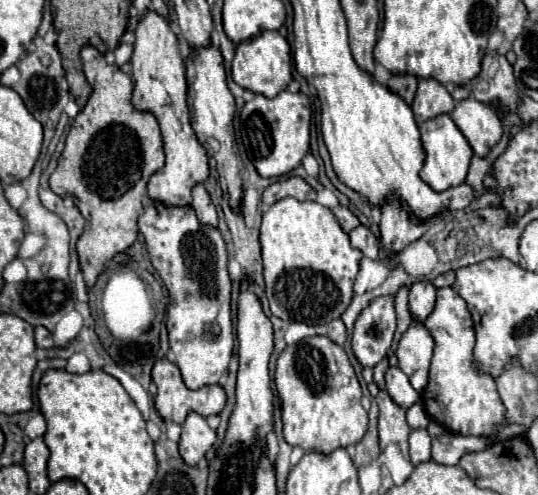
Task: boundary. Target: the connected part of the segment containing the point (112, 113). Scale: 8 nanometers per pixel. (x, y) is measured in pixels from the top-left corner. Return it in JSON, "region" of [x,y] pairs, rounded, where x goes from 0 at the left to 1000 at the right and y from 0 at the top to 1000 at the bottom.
{"region":[[[173,93],[151,101],[151,121],[173,190],[132,251],[91,376],[110,396],[136,396],[162,444],[158,469],[143,489],[143,509],[158,574],[173,582],[191,533],[255,485],[255,440],[266,424],[262,400],[281,352],[303,335],[307,315],[288,234],[258,226],[243,210],[247,162],[221,133],[199,129],[191,109]]]}

